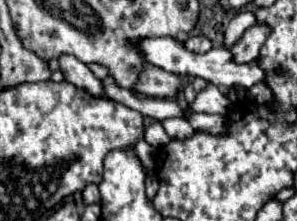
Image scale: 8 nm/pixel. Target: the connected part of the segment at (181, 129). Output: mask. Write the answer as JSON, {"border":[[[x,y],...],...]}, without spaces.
{"border":[[[167,118],[167,120],[163,120],[161,124],[163,124],[165,132],[167,132],[171,138],[189,138],[191,134],[195,132],[195,130],[191,128],[191,124],[189,124],[187,120],[183,120],[183,118]]]}

